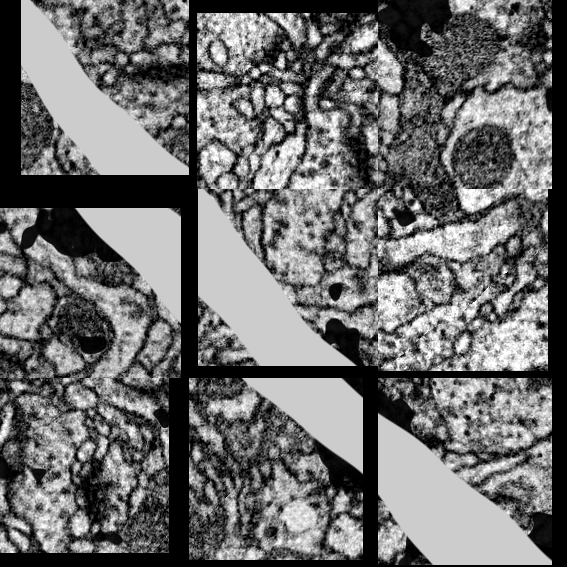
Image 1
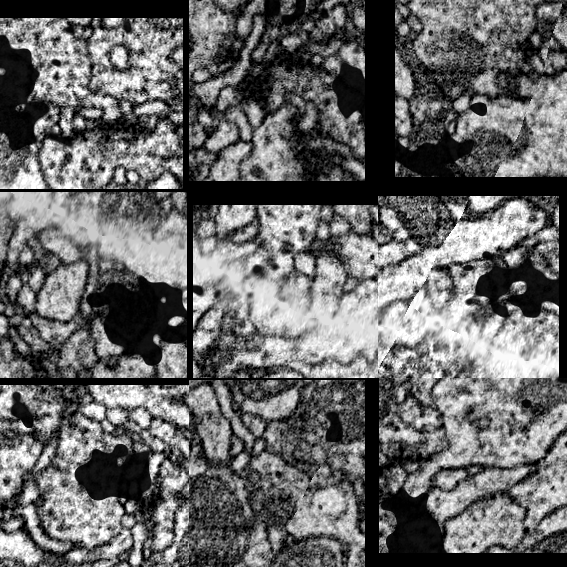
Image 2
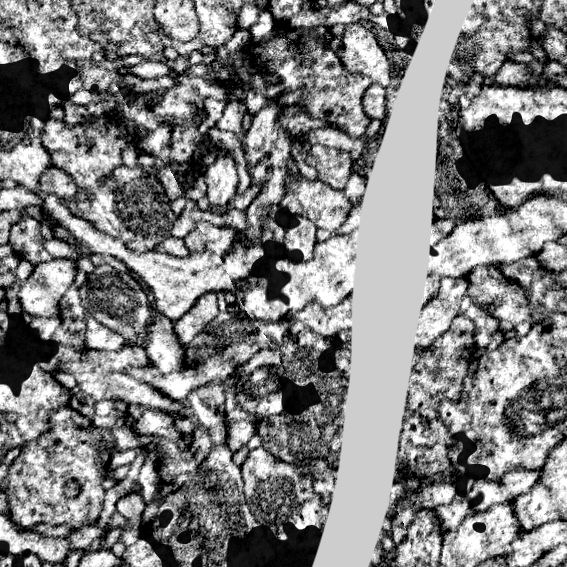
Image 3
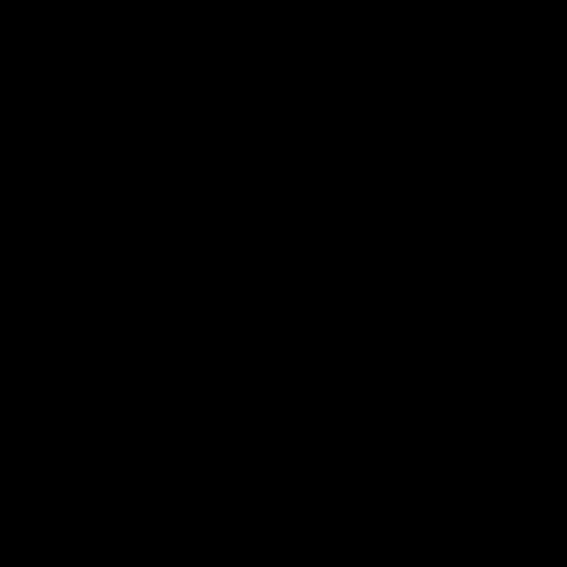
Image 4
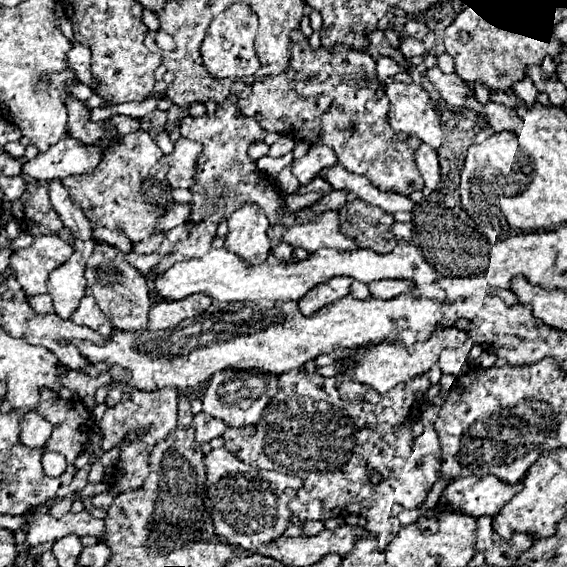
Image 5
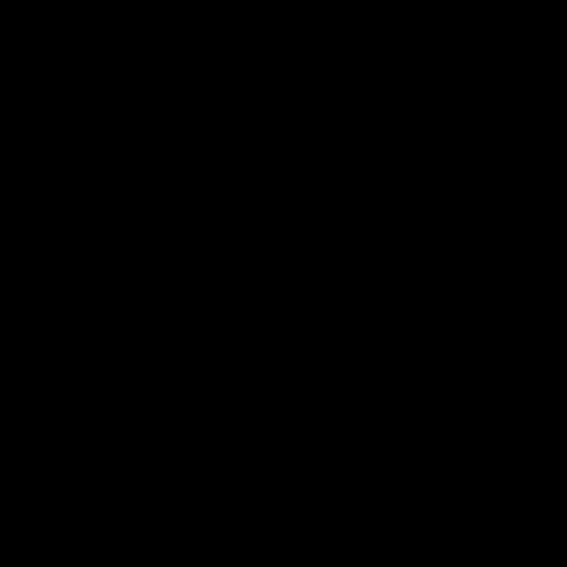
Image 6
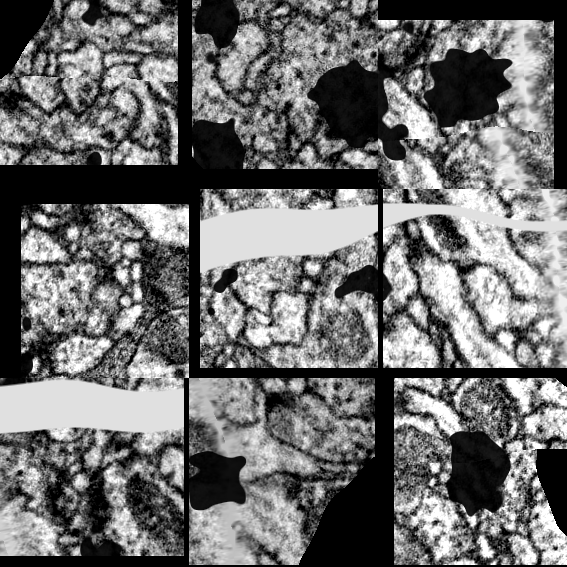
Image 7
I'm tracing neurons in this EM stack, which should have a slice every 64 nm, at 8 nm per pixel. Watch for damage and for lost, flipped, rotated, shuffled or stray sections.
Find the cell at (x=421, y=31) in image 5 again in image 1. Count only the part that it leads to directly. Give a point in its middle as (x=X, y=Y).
(x=362, y=40)

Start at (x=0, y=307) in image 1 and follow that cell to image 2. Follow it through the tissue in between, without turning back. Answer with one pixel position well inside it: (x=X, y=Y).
(x=36, y=280)

